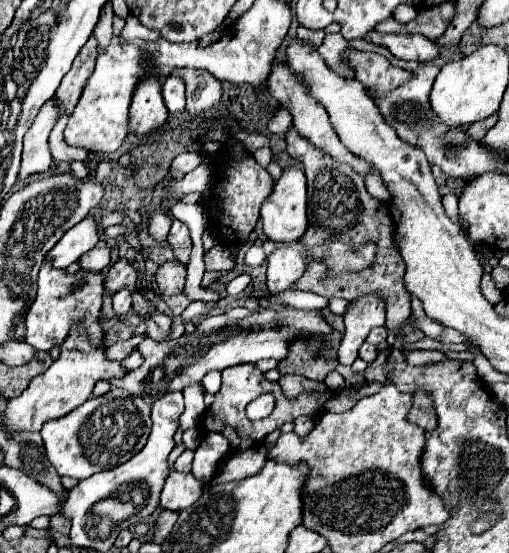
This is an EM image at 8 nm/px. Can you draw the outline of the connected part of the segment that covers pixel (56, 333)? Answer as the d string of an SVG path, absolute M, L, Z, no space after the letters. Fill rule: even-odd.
M47 264L41 266L38 275L37 300L33 302L31 310L25 317L26 337L25 342L31 344L35 350L51 350L55 346L61 346L77 322L85 322L87 336L91 340L93 348L103 346L103 330L97 324L101 302L103 302L103 276L99 272L81 272L81 274L67 274L65 270L55 270ZM79 278L85 278L83 286L73 286Z

